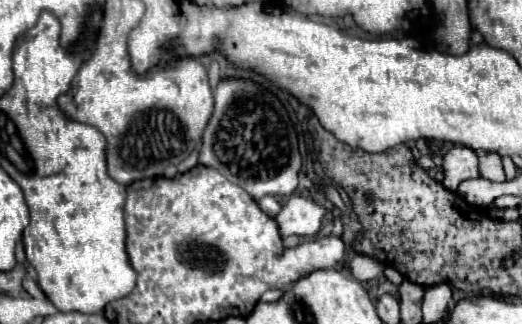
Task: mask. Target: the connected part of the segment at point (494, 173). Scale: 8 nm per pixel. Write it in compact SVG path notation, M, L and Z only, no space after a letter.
M484 153L480 157L480 177L488 181L504 181L504 169L498 153Z

